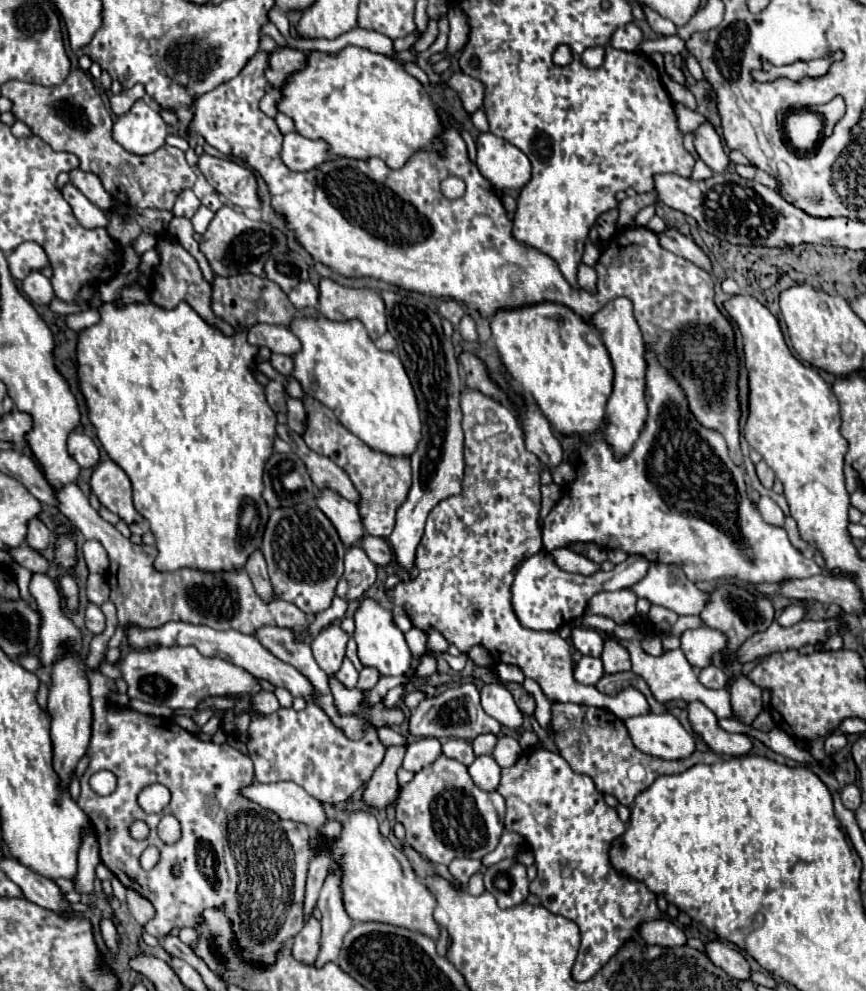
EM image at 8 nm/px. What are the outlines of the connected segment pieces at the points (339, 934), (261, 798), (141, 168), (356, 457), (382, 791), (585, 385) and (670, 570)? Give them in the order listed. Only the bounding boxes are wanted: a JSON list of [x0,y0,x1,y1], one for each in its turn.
[[315,869,353,967],[239,781,327,829],[1,69,195,211],[303,395,411,537],[365,747,403,807],[491,303,613,437],[627,563,707,615]]

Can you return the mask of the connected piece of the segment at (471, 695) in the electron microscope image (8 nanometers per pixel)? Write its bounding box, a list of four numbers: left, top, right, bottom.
[409,683,501,741]

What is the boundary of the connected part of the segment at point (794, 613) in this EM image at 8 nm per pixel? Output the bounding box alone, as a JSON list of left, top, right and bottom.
[777,605,805,627]

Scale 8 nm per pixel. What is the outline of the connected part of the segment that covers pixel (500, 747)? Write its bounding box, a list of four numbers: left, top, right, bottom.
[493,735,521,767]

